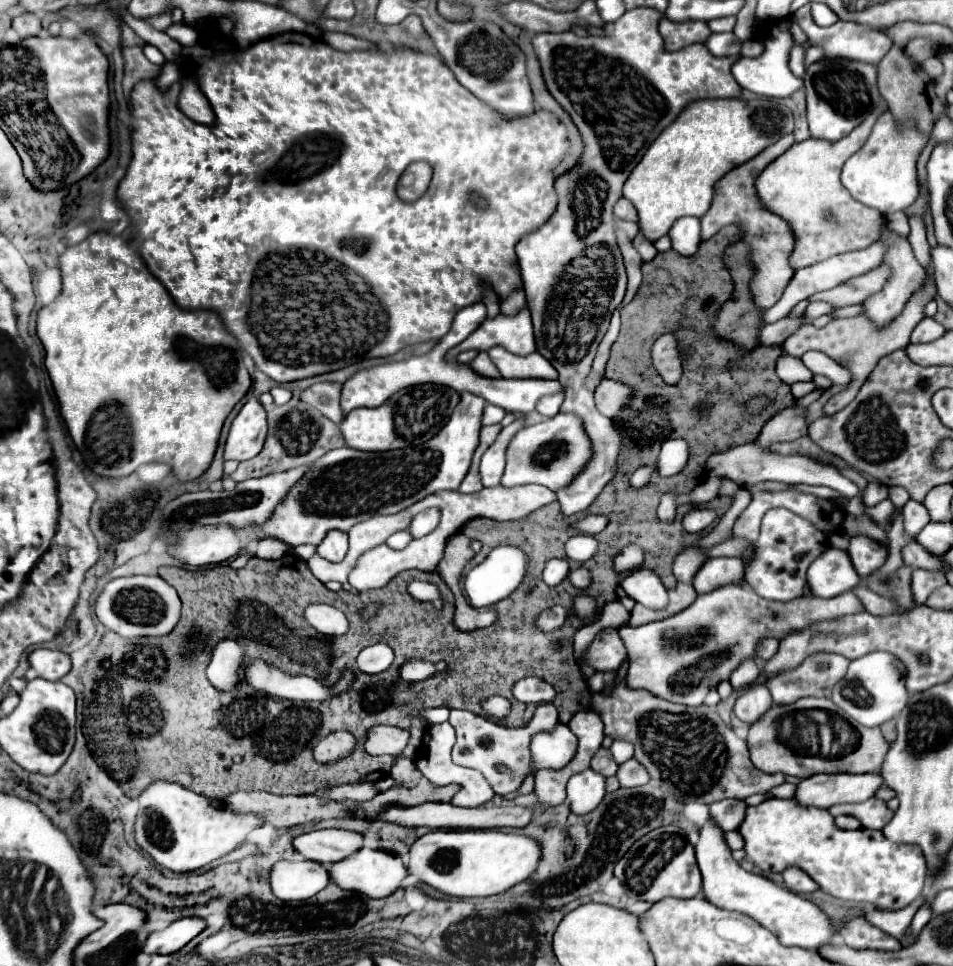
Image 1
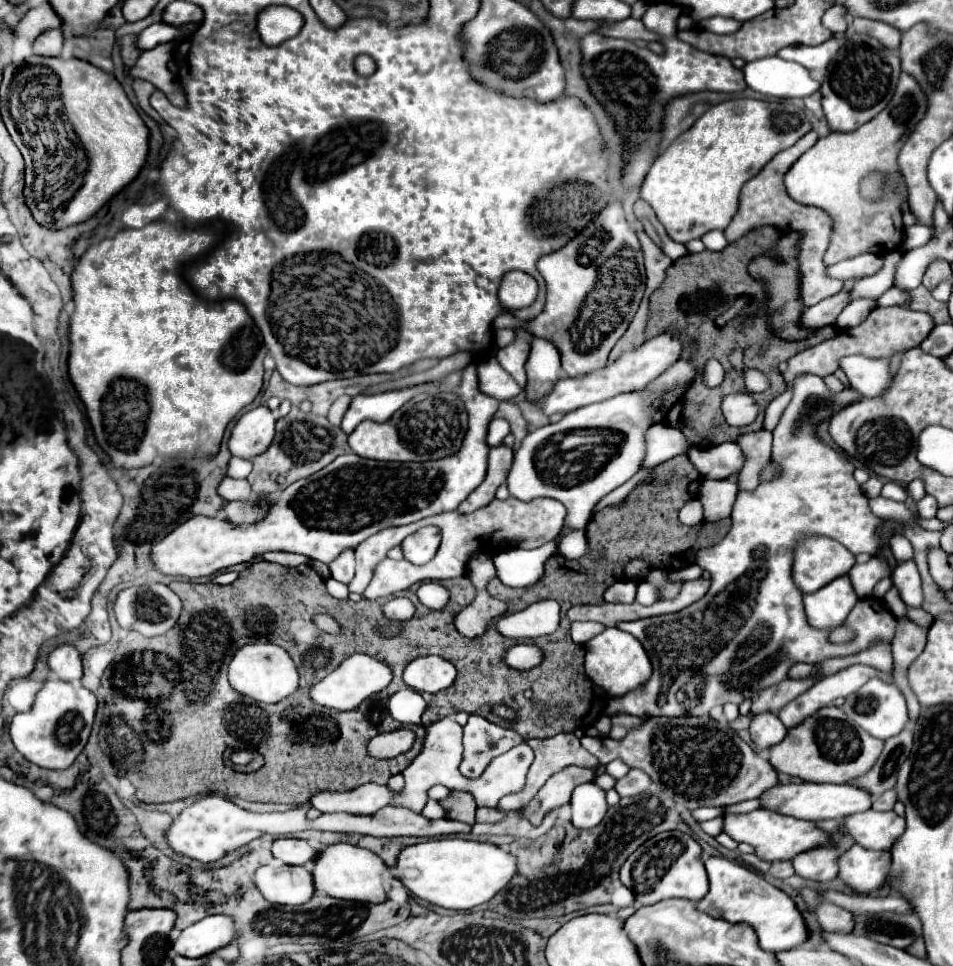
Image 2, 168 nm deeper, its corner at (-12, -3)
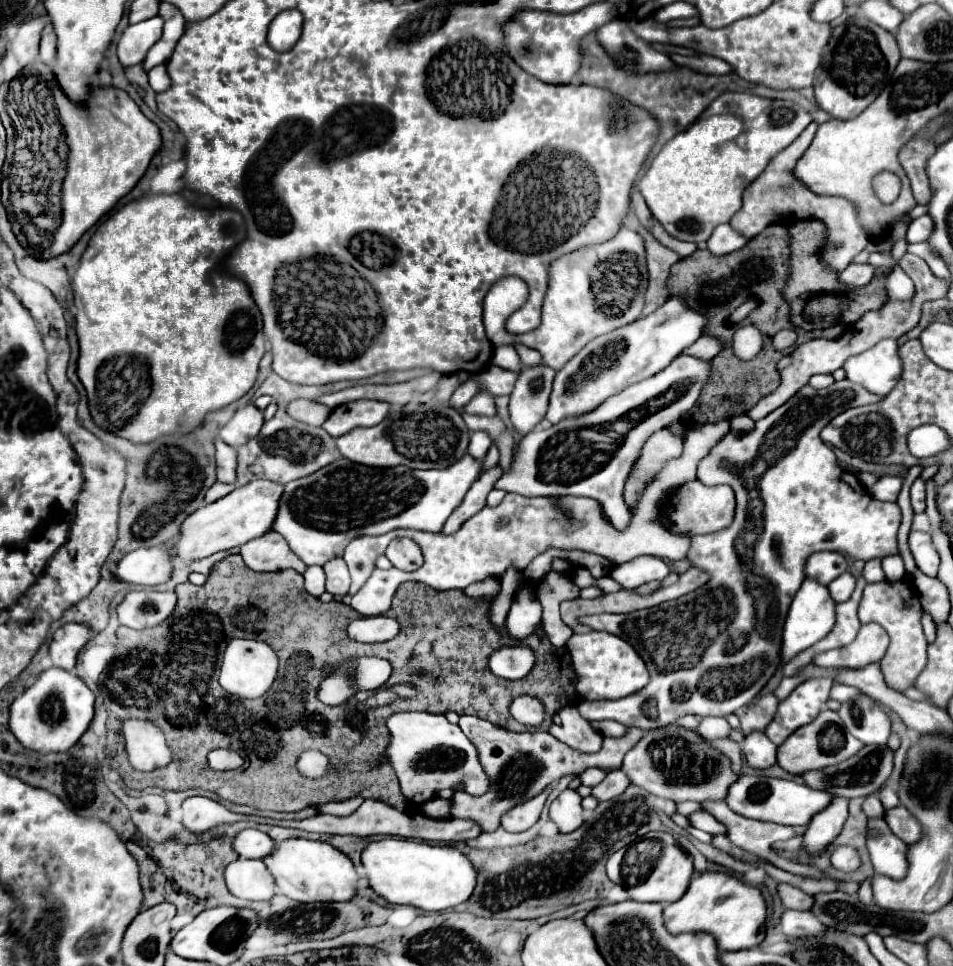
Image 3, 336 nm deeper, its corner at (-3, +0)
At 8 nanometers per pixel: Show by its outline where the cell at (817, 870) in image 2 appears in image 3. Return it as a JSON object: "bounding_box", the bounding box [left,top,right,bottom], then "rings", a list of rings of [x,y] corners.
{"bounding_box":[802,798,848,854],"rings":[[[834,798],[824,810],[820,810],[810,820],[802,846],[810,854],[818,854],[840,834],[846,818],[848,818],[848,798]]]}

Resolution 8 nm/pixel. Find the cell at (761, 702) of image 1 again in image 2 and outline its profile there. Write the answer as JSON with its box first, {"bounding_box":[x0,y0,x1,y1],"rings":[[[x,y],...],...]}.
{"bounding_box":[749,711,787,751],"rings":[[[763,711],[763,713],[753,715],[749,731],[751,731],[751,739],[759,751],[767,751],[771,745],[781,743],[787,733],[781,719],[771,711]]]}

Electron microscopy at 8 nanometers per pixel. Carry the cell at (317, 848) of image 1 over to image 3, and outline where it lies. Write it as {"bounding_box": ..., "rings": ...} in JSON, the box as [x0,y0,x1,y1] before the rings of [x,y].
{"bounding_box":[232,830,276,858],"rings":[[[242,830],[232,838],[232,850],[240,858],[264,858],[264,854],[272,852],[272,846],[276,846],[274,840],[268,838],[268,834],[260,830]]]}

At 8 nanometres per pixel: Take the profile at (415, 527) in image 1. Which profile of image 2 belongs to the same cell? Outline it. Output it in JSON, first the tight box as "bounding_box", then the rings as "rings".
{"bounding_box":[403,525,441,565],"rings":[[[433,525],[423,527],[403,541],[405,559],[415,563],[415,565],[423,565],[423,563],[427,563],[429,559],[435,557],[439,543],[441,543],[439,527],[433,527]]]}

